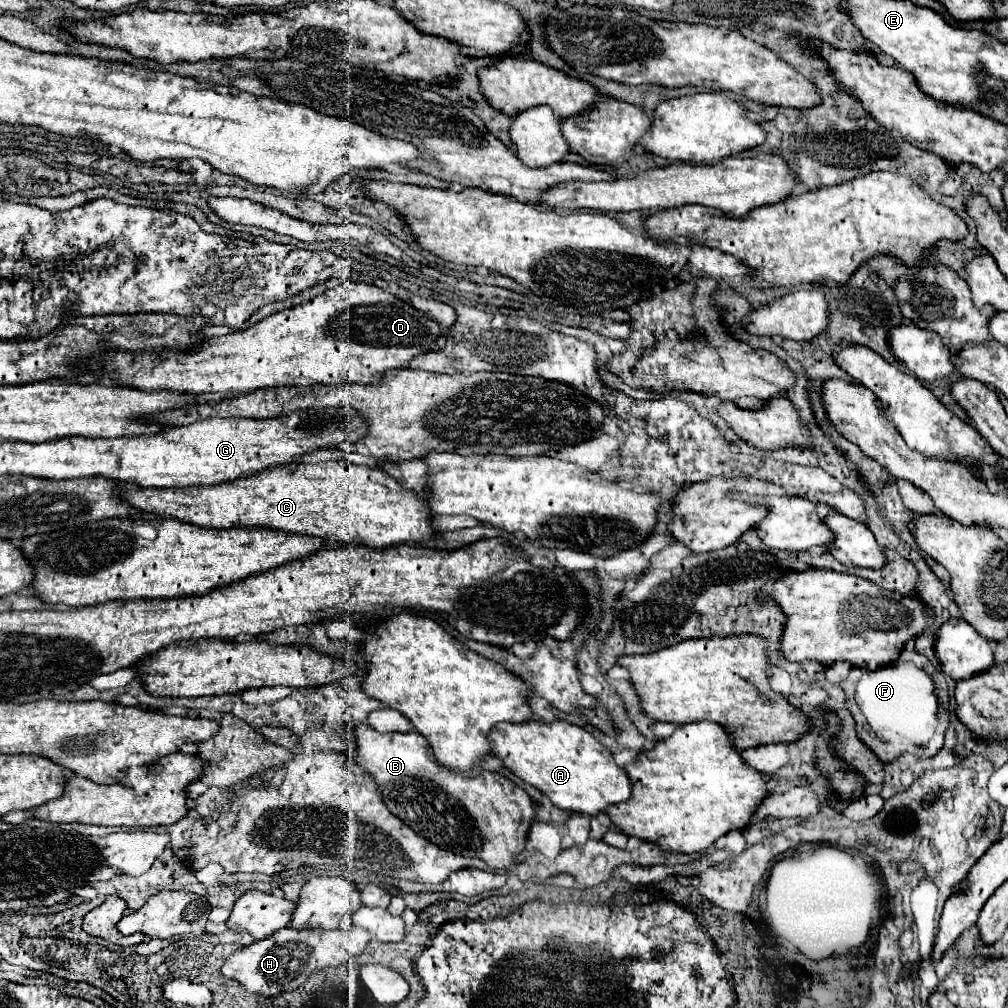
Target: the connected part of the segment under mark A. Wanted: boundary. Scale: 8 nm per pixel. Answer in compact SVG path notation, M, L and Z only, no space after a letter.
M531 720L529 724L501 722L491 732L489 740L495 756L501 758L513 774L539 788L557 808L569 814L597 816L607 812L609 806L631 798L631 780L625 768L617 766L611 750L585 728L565 720Z

